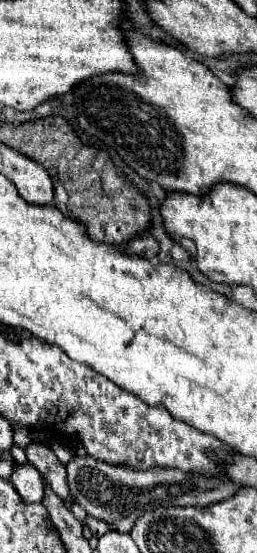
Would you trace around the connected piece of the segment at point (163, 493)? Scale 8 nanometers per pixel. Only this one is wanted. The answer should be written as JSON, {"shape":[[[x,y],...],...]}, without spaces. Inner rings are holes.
{"shape":[[[73,456],[67,464],[67,484],[71,498],[93,518],[103,520],[117,532],[129,532],[137,518],[145,512],[155,512],[159,506],[209,506],[223,502],[239,490],[239,484],[231,482],[203,482],[203,478],[187,478],[177,470],[127,470],[109,466],[91,456]],[[161,500],[161,504],[159,504]]]}

